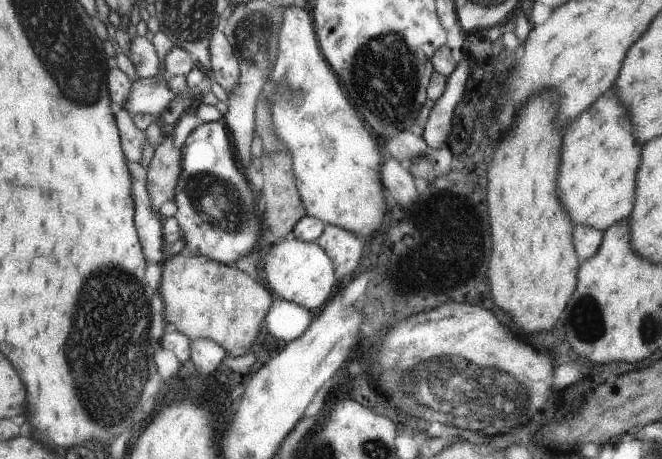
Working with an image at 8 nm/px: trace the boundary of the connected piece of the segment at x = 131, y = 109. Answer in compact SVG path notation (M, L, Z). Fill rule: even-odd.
M158 75L156 77L138 78L132 82L132 88L129 99L123 106L131 115L152 114L158 118L162 112L174 104L184 94L176 94L168 87L167 75Z

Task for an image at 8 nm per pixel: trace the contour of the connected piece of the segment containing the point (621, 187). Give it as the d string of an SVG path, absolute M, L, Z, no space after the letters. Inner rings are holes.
M614 92L602 96L598 104L592 104L586 112L578 116L578 120L570 122L570 132L566 134L566 156L562 156L559 168L558 194L565 211L574 224L594 227L604 232L619 220L628 218L635 206L635 190L637 176L642 164L642 148L634 134L634 124L630 122L628 108L616 98Z

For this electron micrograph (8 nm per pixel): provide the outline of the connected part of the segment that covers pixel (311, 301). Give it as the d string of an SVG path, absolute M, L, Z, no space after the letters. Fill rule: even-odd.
M291 241L277 242L266 250L262 264L265 267L266 278L272 292L280 299L295 302L308 310L320 308L330 298L330 290L334 288L333 260L328 253L316 244L315 241Z

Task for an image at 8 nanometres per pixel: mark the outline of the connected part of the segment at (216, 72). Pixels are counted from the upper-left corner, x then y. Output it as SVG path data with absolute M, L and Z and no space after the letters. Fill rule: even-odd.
M222 31L214 32L209 44L211 68L214 82L218 82L230 96L239 83L239 62L235 52Z

